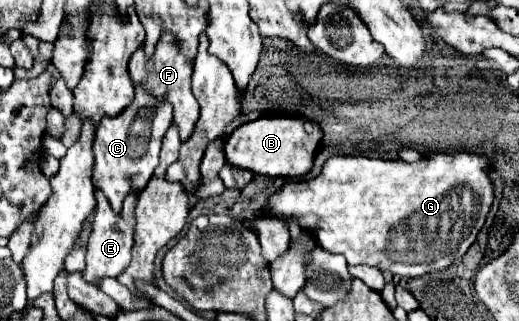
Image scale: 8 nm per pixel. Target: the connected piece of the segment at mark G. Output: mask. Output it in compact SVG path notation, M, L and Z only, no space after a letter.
M430 153L416 163L334 155L326 161L320 177L288 183L274 193L268 199L266 211L280 219L294 215L302 229L316 231L316 241L322 249L342 253L348 265L364 263L402 277L418 277L450 267L476 241L494 203L494 183L488 175L490 165L492 161L478 153Z

